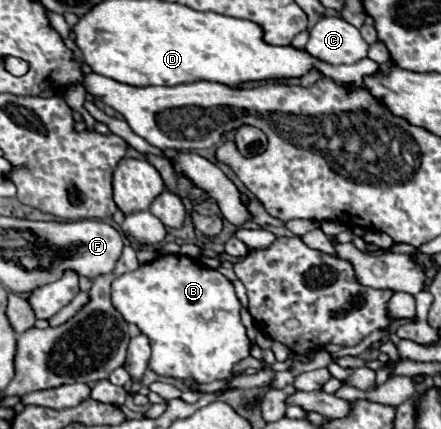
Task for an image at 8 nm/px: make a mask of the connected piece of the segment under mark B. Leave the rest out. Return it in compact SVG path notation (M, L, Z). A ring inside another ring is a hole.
M165 254L165 256L161 256L161 258L157 258L157 260L149 262L149 264L139 266L135 272L127 272L127 274L115 278L113 284L111 284L111 300L113 300L113 306L123 314L123 318L125 318L127 322L135 322L135 324L139 326L139 330L149 338L151 350L153 350L151 360L149 360L149 368L151 368L153 372L157 372L159 376L171 376L171 378L179 378L179 380L191 378L191 380L195 380L195 382L199 382L199 384L209 384L213 378L231 378L235 364L239 364L243 358L251 356L251 340L247 338L247 330L245 330L245 326L243 326L243 322L241 322L241 316L239 316L241 304L239 304L239 298L237 298L237 294L235 294L233 284L231 284L223 274L219 274L217 270L203 268L203 266L201 266L197 260L193 260L193 258L175 256L175 254Z

